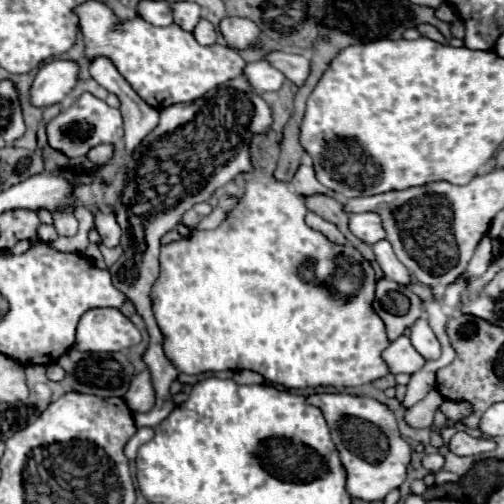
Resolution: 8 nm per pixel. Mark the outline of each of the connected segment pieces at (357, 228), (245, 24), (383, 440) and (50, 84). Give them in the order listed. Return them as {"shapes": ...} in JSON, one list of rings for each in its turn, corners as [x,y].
{"shapes":[[[[356,213],[356,215],[350,215],[348,227],[366,245],[374,245],[374,243],[378,243],[378,241],[382,241],[386,237],[386,233],[384,233],[376,213]]],[[[226,17],[220,21],[220,31],[226,37],[228,45],[232,49],[244,49],[252,43],[256,43],[260,29],[256,27],[254,21],[250,19],[240,19],[240,17]]],[[[314,393],[306,403],[318,407],[328,423],[332,441],[340,453],[340,461],[348,471],[346,491],[364,501],[384,499],[392,489],[400,487],[406,479],[412,447],[402,439],[394,413],[388,405],[350,393]]],[[[52,59],[44,63],[32,83],[30,95],[36,107],[60,103],[78,83],[80,65],[70,59]]]]}

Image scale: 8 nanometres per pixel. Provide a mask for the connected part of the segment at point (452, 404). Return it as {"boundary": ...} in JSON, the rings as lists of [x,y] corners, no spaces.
{"boundary":[[[444,399],[440,411],[450,421],[460,421],[460,419],[466,419],[468,415],[474,413],[474,409],[470,407],[470,403],[466,403],[466,401],[452,401],[452,399]]]}

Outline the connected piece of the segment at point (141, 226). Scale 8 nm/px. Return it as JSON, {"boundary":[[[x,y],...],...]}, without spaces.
{"boundary":[[[236,77],[224,83],[224,87],[214,87],[212,91],[208,91],[204,97],[190,101],[190,103],[176,103],[170,105],[166,109],[160,111],[160,123],[158,127],[134,149],[132,157],[126,163],[126,177],[124,177],[124,185],[120,191],[120,197],[116,201],[116,219],[118,225],[122,227],[122,249],[126,259],[124,261],[116,261],[114,265],[110,265],[110,275],[112,275],[112,283],[114,287],[118,287],[136,307],[136,313],[144,319],[148,335],[150,335],[150,343],[146,353],[142,355],[150,377],[152,377],[152,385],[156,391],[156,402],[154,407],[147,413],[136,413],[134,420],[137,427],[156,427],[158,423],[162,423],[166,419],[166,415],[170,415],[170,411],[176,407],[170,395],[170,383],[176,379],[178,371],[176,367],[164,357],[162,351],[162,333],[154,321],[152,315],[152,305],[150,305],[150,287],[154,283],[154,279],[158,277],[158,253],[160,253],[160,237],[164,233],[168,233],[170,229],[176,229],[176,225],[180,223],[182,215],[196,203],[200,201],[208,201],[210,195],[230,183],[238,173],[246,173],[252,171],[252,163],[250,163],[250,153],[248,153],[248,143],[252,139],[254,133],[262,133],[270,127],[272,123],[272,113],[270,107],[252,91],[252,87],[246,83],[244,77]]]}

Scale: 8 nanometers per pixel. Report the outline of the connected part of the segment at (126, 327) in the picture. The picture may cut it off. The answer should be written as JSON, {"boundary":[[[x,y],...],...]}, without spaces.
{"boundary":[[[114,307],[90,309],[82,315],[76,329],[76,351],[112,353],[138,345],[138,329]]]}

